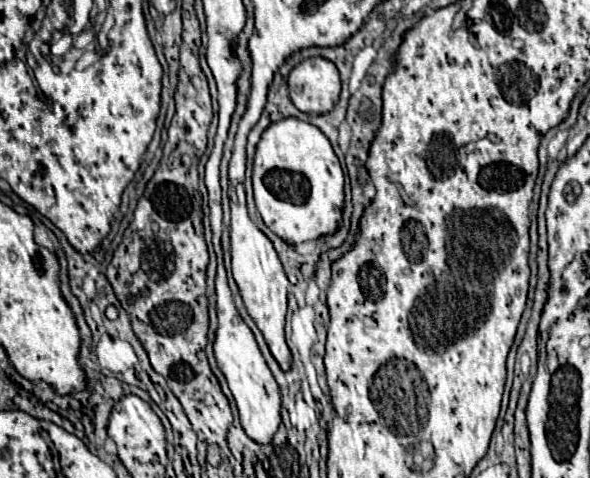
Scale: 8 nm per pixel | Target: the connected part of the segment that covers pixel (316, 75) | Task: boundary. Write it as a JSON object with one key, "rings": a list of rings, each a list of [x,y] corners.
{"rings":[[[307,58],[289,74],[293,104],[305,114],[327,114],[339,100],[341,80],[333,62]]]}

